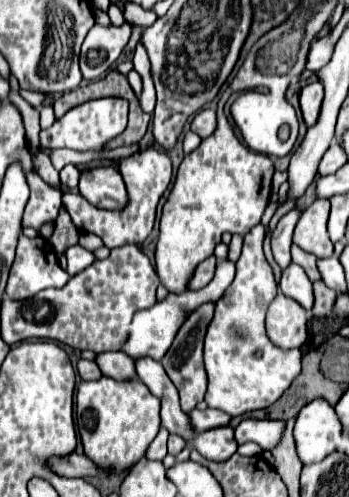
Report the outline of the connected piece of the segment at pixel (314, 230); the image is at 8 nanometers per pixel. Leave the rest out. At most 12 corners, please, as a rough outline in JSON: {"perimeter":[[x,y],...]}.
{"perimeter":[[329,200],[303,210],[293,244],[317,258],[333,254]]}

